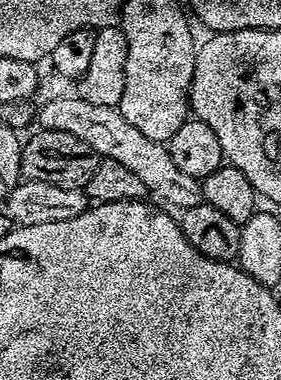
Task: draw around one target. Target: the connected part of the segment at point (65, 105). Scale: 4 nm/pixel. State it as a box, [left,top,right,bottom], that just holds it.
[37,94,204,210]

